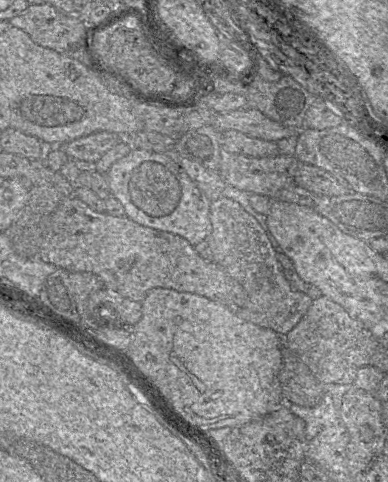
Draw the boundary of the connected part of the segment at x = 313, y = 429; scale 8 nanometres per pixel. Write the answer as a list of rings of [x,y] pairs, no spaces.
[[[324,394],[321,401],[314,407],[289,404],[289,410],[304,421],[307,441],[311,441],[326,427],[341,421],[339,411],[335,408],[333,399],[329,394]]]

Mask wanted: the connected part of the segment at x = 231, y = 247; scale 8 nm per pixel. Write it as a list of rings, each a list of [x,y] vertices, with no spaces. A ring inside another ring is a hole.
[[[225,197],[211,202],[210,221],[212,231],[205,240],[212,251],[212,261],[238,281],[247,295],[245,305],[232,311],[245,321],[285,336],[297,325],[313,300],[290,285],[263,228],[238,202]]]

